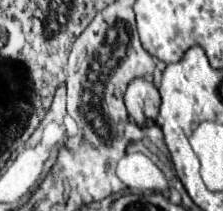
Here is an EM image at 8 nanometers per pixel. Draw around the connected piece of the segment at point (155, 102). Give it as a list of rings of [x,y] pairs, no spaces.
[[[151,78],[131,80],[125,92],[125,106],[135,124],[147,126],[155,120],[161,106],[161,96]]]

